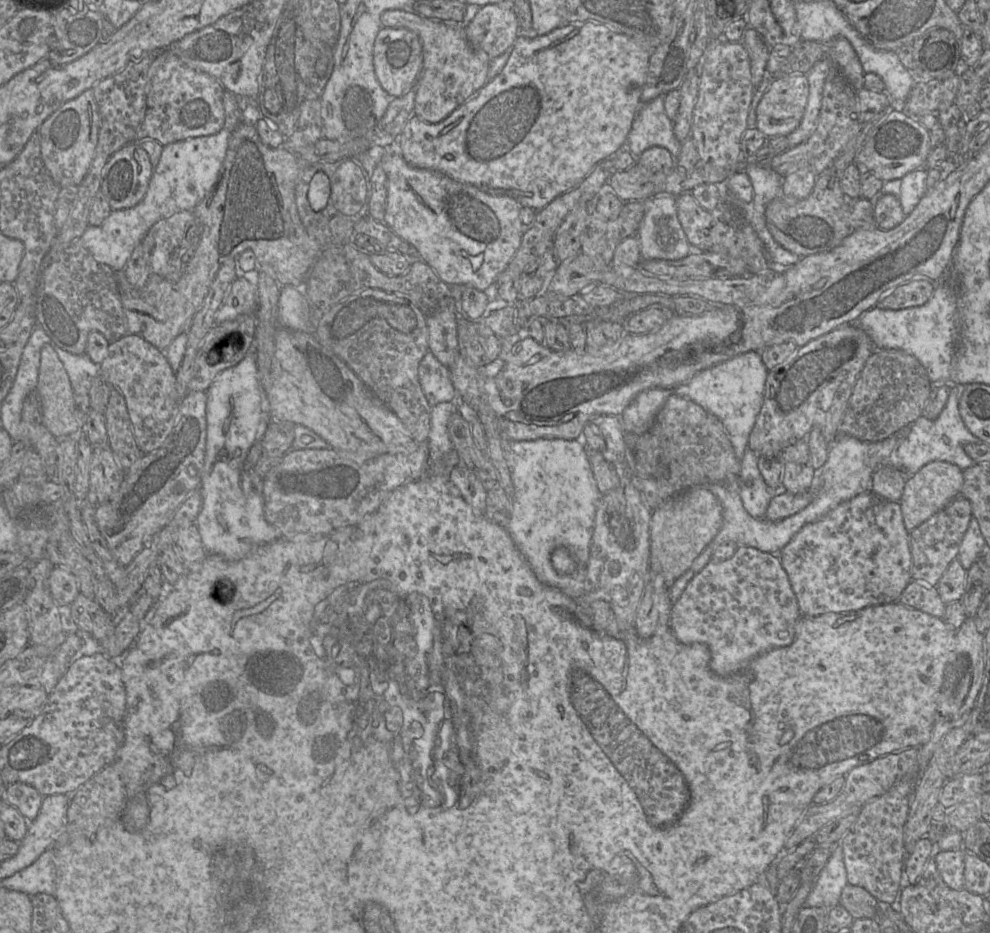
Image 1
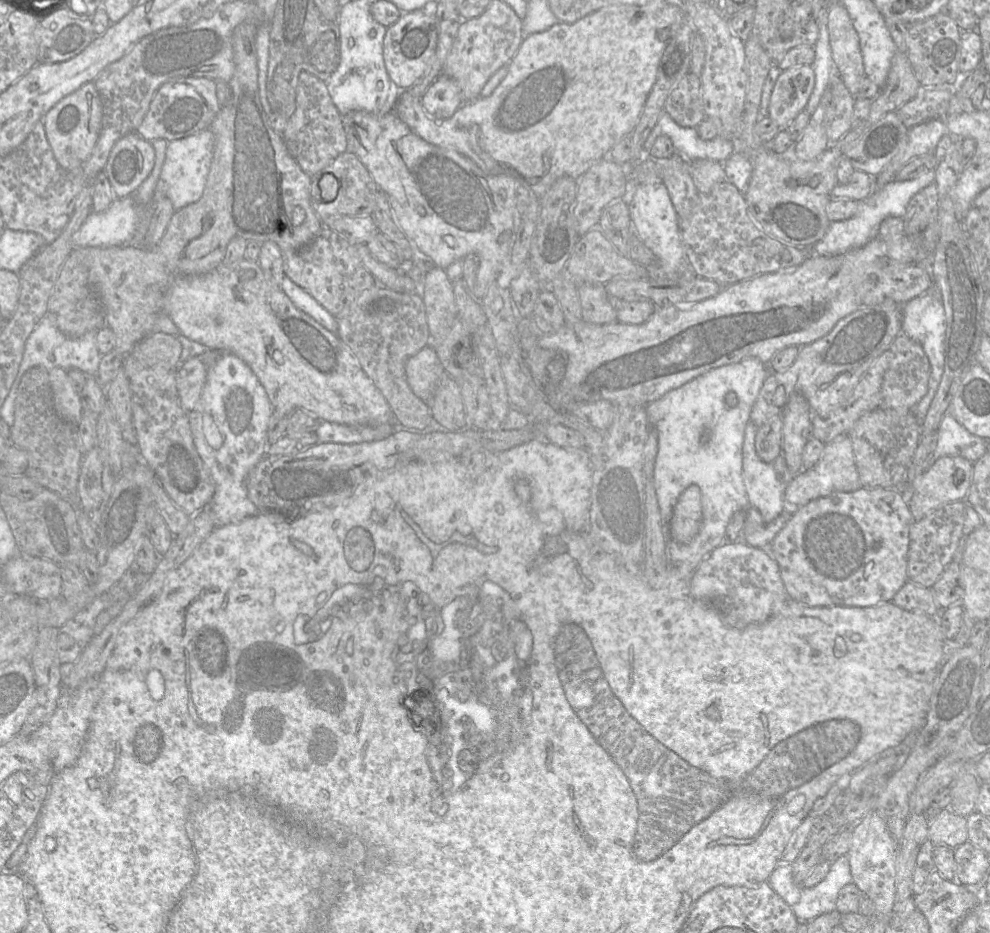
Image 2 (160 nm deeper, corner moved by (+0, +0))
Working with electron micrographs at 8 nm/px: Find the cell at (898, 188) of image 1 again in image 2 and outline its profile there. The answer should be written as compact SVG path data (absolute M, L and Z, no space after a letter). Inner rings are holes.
M935 169L926 171L912 180L890 181L883 188L873 192L868 199L862 201L857 214L852 218L831 222L825 236L810 248L811 253L820 256L835 256L865 246L871 239L878 236L880 224L884 219L890 216L903 219L911 198L934 182Z

